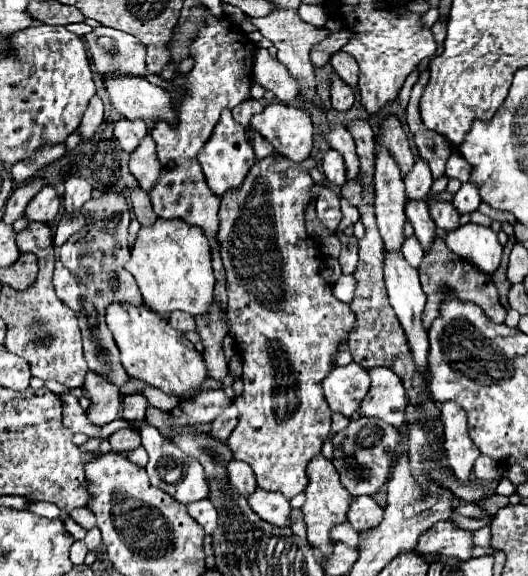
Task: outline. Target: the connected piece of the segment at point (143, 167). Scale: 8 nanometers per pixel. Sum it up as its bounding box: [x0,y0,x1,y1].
[130,134,162,192]

